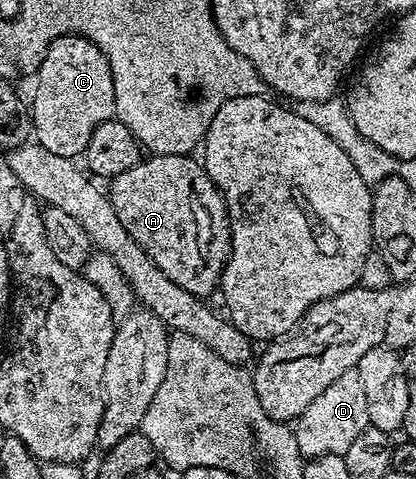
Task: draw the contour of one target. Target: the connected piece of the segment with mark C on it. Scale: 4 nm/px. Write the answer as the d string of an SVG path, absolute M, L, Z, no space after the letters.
M63 35L55 39L44 54L34 82L36 92L32 95L32 103L30 99L30 122L35 142L62 157L83 156L94 129L116 114L109 56L86 37Z

